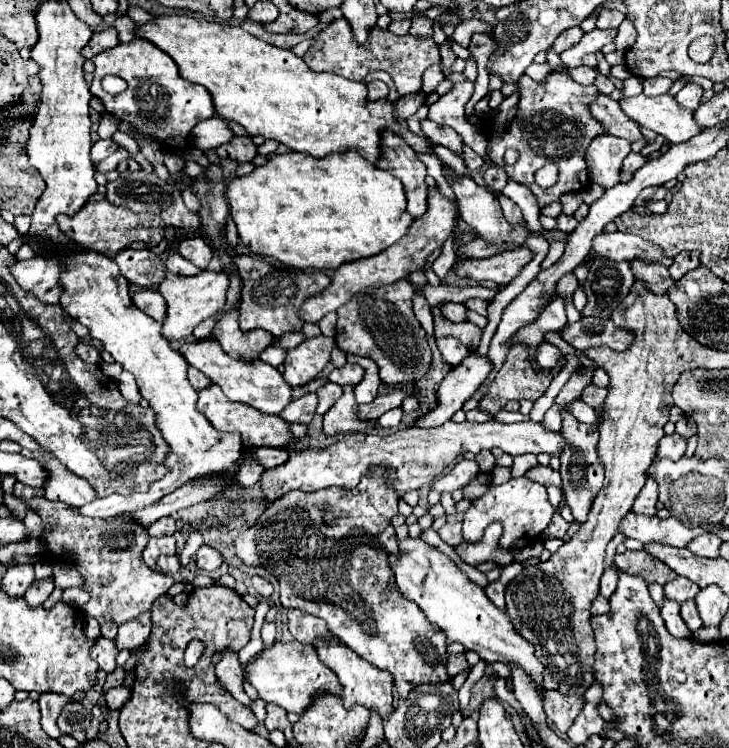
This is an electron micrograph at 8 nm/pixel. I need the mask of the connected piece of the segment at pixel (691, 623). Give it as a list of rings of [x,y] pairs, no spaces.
[[[689,599],[687,603],[681,605],[681,615],[683,615],[683,621],[687,623],[687,627],[691,631],[697,631],[703,625],[701,619],[699,619],[699,611],[697,611],[697,605],[695,605],[693,599]]]

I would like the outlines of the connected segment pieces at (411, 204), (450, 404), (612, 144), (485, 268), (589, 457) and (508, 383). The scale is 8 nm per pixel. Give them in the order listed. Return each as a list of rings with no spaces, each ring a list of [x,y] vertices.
[[[393,131],[381,133],[381,157],[375,167],[389,171],[401,179],[407,195],[407,211],[411,215],[423,215],[427,211],[427,185],[425,185],[425,165],[417,159],[413,147],[397,137]]]
[[[469,353],[459,367],[453,367],[441,385],[437,387],[437,401],[431,411],[427,411],[423,417],[415,421],[415,427],[439,427],[445,421],[449,421],[479,389],[479,383],[487,379],[491,371],[491,363],[487,363],[485,357],[479,357],[475,353]]]
[[[599,135],[591,141],[587,149],[587,167],[591,181],[609,189],[617,185],[621,179],[621,165],[627,153],[631,151],[631,143],[613,135]]]
[[[519,247],[511,251],[497,253],[489,259],[467,259],[455,265],[459,277],[469,277],[473,281],[493,281],[497,285],[509,285],[515,275],[533,259],[533,251],[529,247]]]
[[[563,407],[563,429],[561,429],[563,437],[567,439],[567,451],[563,451],[561,455],[561,477],[563,477],[563,495],[565,495],[565,503],[571,507],[573,517],[577,523],[585,523],[587,515],[591,511],[593,499],[597,497],[599,489],[603,487],[603,463],[597,455],[597,425],[585,425],[579,423],[571,413],[569,407]]]
[[[515,343],[501,367],[501,373],[495,377],[487,399],[479,405],[479,409],[495,415],[499,409],[505,407],[507,401],[537,401],[553,381],[549,371],[537,373],[531,359],[529,347],[523,343]]]

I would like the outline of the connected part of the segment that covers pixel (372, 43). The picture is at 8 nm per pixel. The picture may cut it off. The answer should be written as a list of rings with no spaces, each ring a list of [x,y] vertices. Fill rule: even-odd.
[[[337,19],[333,23],[329,23],[325,27],[325,31],[321,31],[315,37],[315,43],[309,47],[309,51],[303,55],[305,63],[313,69],[313,71],[327,71],[327,73],[335,73],[341,75],[349,81],[357,81],[357,83],[365,83],[365,77],[371,71],[387,71],[399,91],[399,95],[409,95],[409,93],[417,93],[421,91],[421,75],[427,67],[435,65],[441,61],[439,57],[439,47],[435,43],[435,39],[429,37],[413,37],[413,35],[393,35],[389,31],[383,31],[381,27],[373,27],[369,31],[369,39],[359,45],[353,37],[351,25],[347,19]]]

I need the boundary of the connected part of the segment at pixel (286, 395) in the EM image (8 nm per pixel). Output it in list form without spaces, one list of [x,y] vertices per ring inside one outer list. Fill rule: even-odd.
[[[215,339],[185,343],[179,347],[179,353],[187,361],[187,365],[199,369],[215,385],[219,385],[231,401],[247,403],[259,409],[261,413],[271,413],[271,415],[277,415],[283,407],[287,407],[287,403],[291,403],[291,387],[285,383],[283,375],[275,367],[263,361],[245,363],[243,359],[231,359]]]

